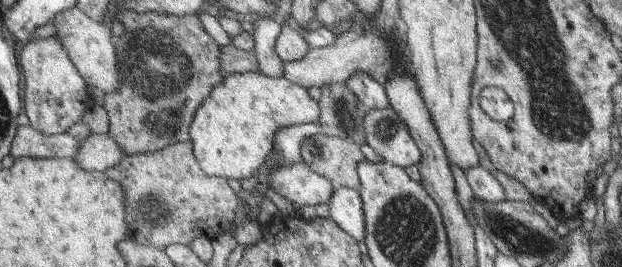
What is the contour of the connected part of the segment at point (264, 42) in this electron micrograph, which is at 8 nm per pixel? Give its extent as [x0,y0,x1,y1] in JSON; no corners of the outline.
[250,16,283,77]

